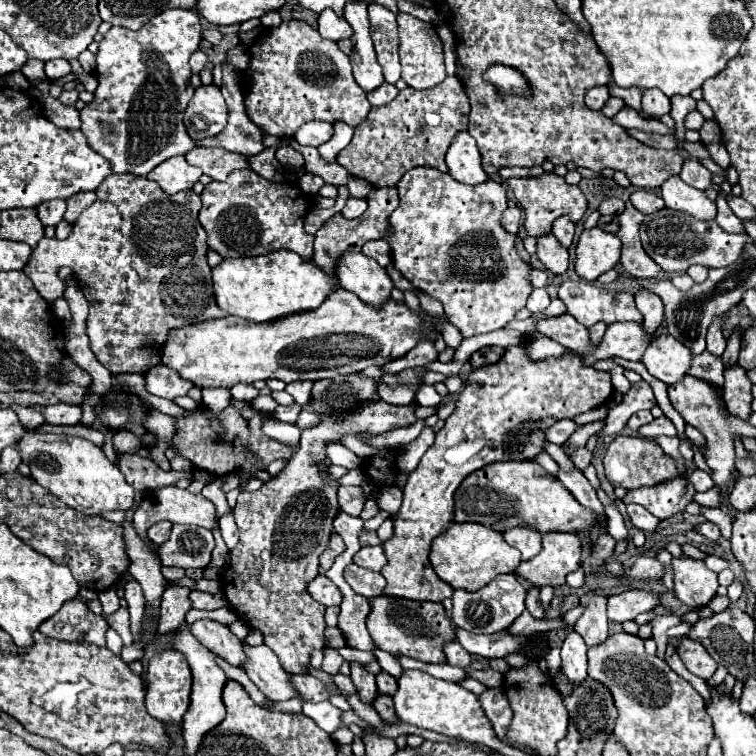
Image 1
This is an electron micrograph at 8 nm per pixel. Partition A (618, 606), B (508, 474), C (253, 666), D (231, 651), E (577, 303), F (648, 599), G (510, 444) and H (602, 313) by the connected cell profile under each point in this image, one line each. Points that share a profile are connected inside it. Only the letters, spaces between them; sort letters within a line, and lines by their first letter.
A F
B
C
D
E H
G

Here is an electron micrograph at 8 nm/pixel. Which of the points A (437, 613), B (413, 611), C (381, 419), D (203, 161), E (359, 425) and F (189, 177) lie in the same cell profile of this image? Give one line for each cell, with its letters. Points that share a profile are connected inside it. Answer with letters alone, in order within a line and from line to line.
A B
C E
D
F

